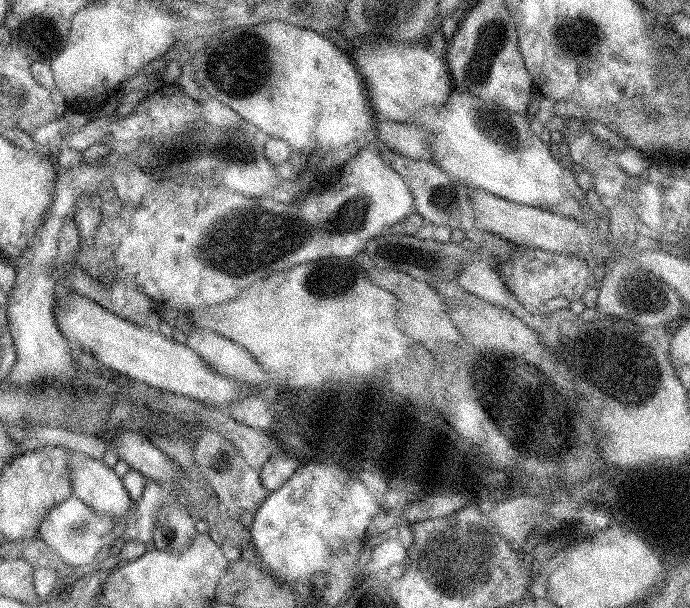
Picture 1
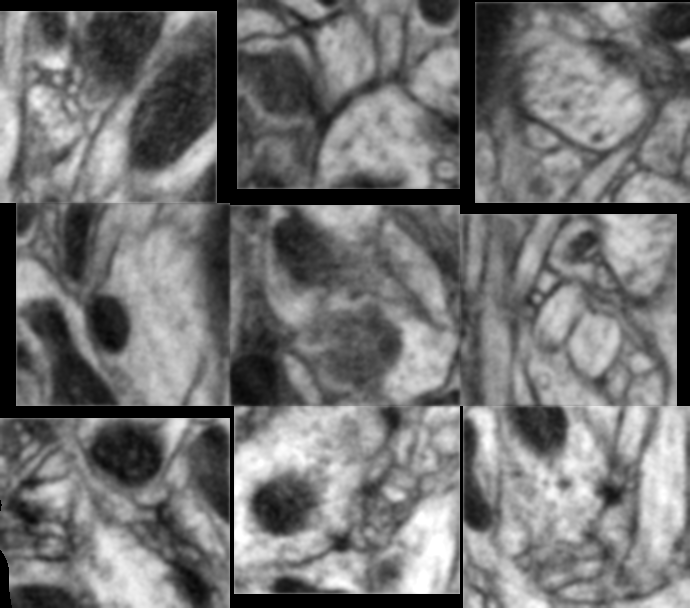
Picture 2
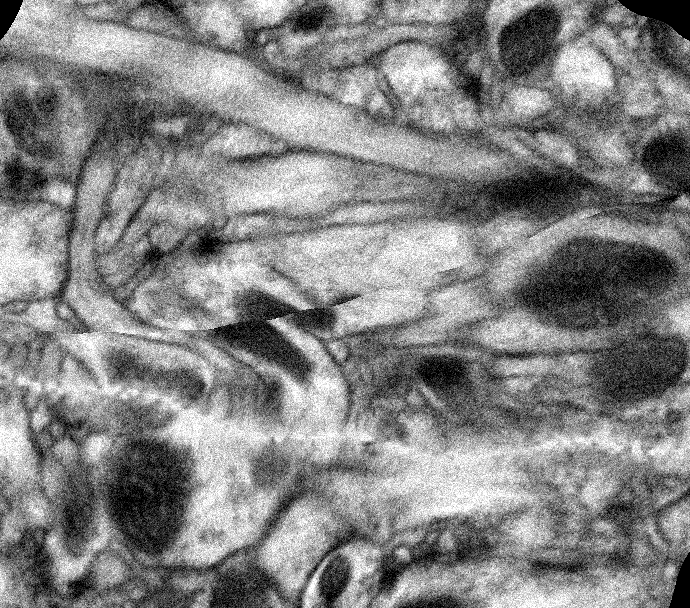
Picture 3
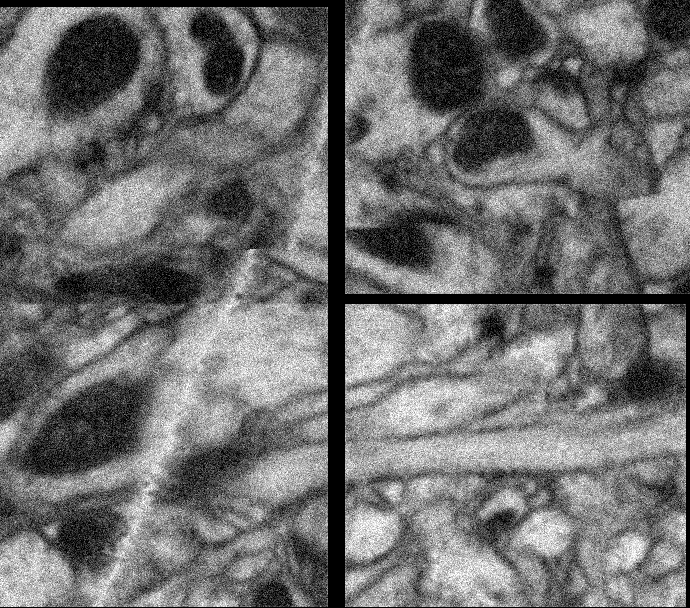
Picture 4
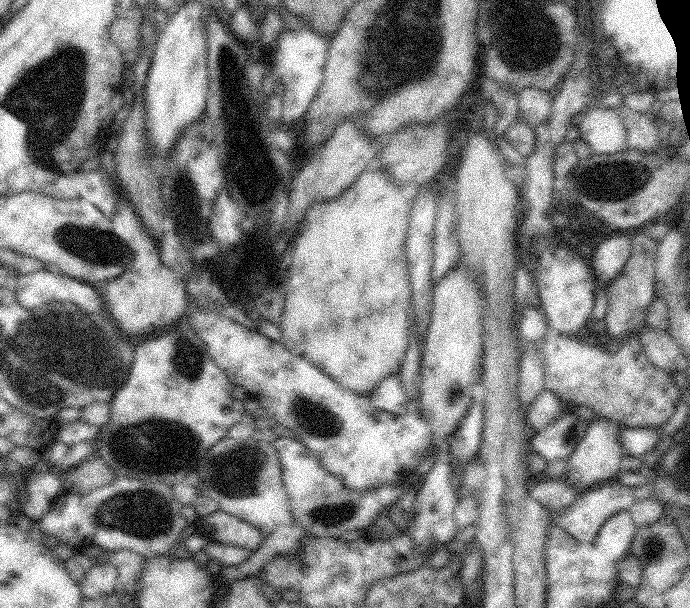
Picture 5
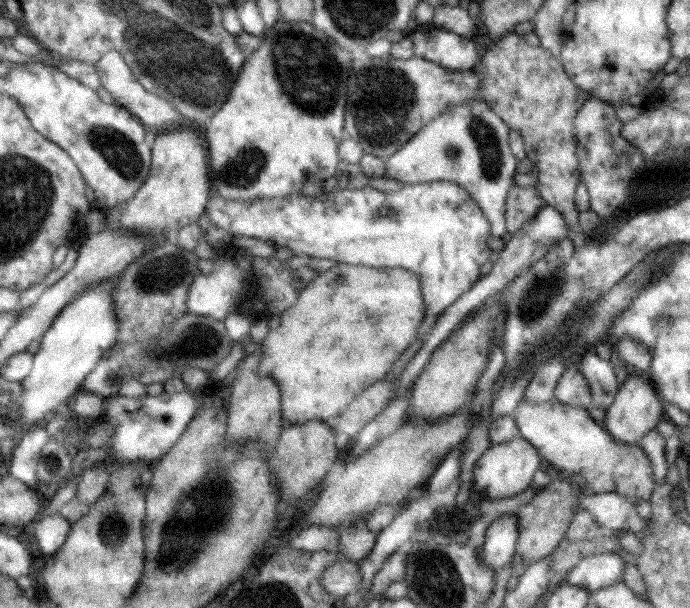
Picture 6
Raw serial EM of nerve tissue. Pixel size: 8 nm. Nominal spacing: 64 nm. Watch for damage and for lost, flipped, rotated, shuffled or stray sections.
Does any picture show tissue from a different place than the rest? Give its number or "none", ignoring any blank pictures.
none

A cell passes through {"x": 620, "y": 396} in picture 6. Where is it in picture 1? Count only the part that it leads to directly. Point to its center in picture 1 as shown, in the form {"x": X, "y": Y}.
{"x": 102, "y": 487}

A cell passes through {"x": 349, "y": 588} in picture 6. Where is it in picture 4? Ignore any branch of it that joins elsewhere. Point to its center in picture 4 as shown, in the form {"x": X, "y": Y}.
{"x": 169, "y": 553}

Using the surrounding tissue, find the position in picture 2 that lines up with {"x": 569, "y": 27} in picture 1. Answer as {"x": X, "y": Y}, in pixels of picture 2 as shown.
{"x": 269, "y": 517}

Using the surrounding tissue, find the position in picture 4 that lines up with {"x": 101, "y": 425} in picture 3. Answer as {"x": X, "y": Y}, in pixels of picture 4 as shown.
{"x": 513, "y": 89}

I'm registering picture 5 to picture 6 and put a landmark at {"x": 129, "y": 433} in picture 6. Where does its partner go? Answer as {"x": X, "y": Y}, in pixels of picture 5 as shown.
{"x": 284, "y": 37}

